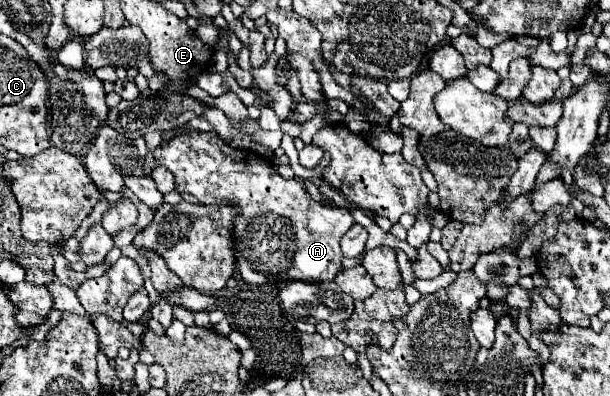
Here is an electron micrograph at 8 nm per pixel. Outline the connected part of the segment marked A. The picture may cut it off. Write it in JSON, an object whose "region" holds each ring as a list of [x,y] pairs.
{"region":[[[189,129],[183,135],[163,141],[155,149],[155,159],[159,165],[165,165],[175,175],[175,189],[179,193],[191,193],[203,205],[213,203],[233,203],[239,207],[239,215],[233,225],[233,249],[237,259],[237,273],[249,285],[277,285],[279,289],[291,281],[321,283],[333,281],[341,271],[341,237],[353,225],[353,217],[341,207],[325,207],[317,203],[299,179],[283,179],[275,165],[249,149],[239,149],[223,141],[215,131],[195,131]]]}

